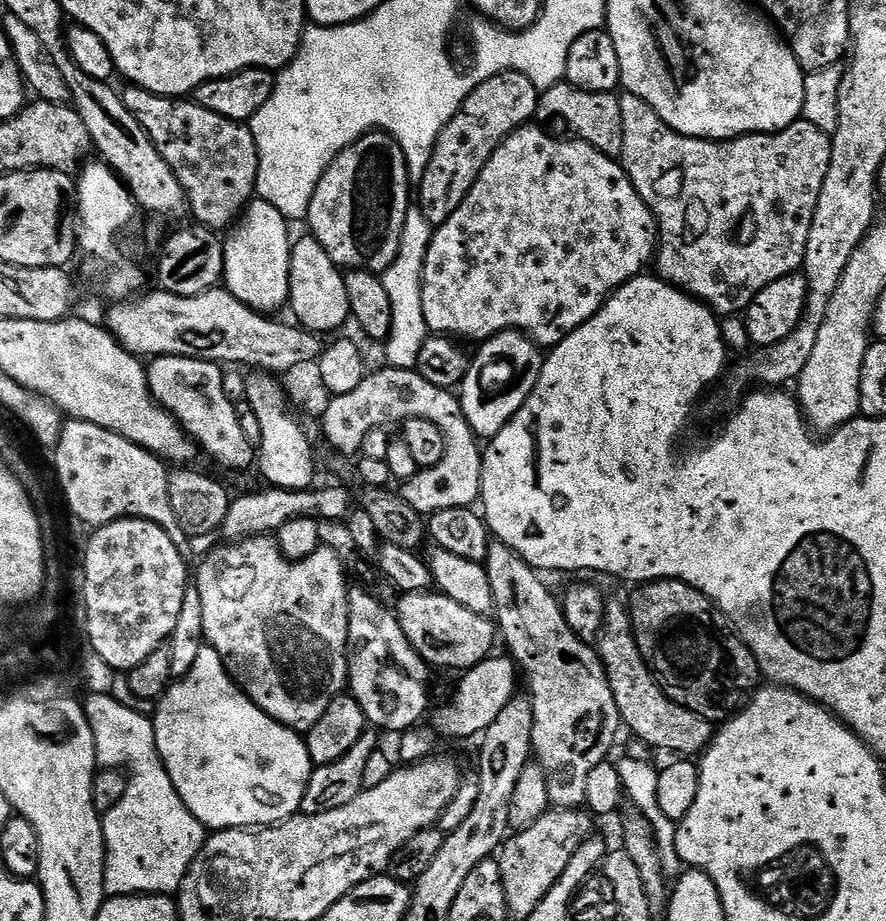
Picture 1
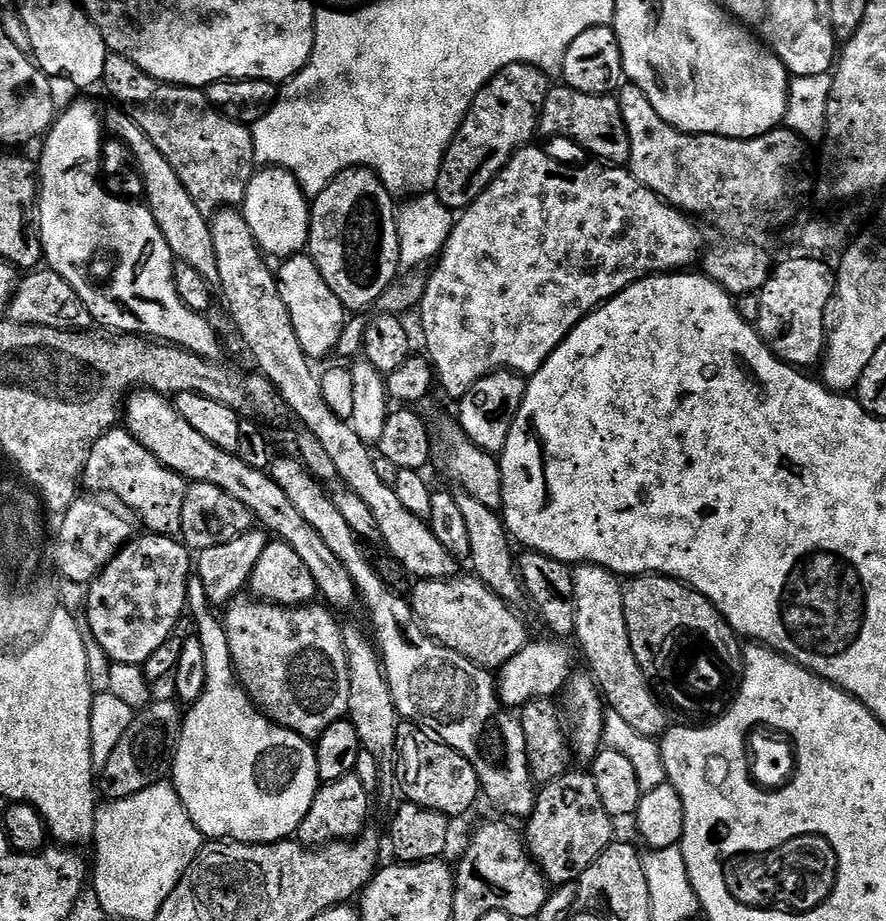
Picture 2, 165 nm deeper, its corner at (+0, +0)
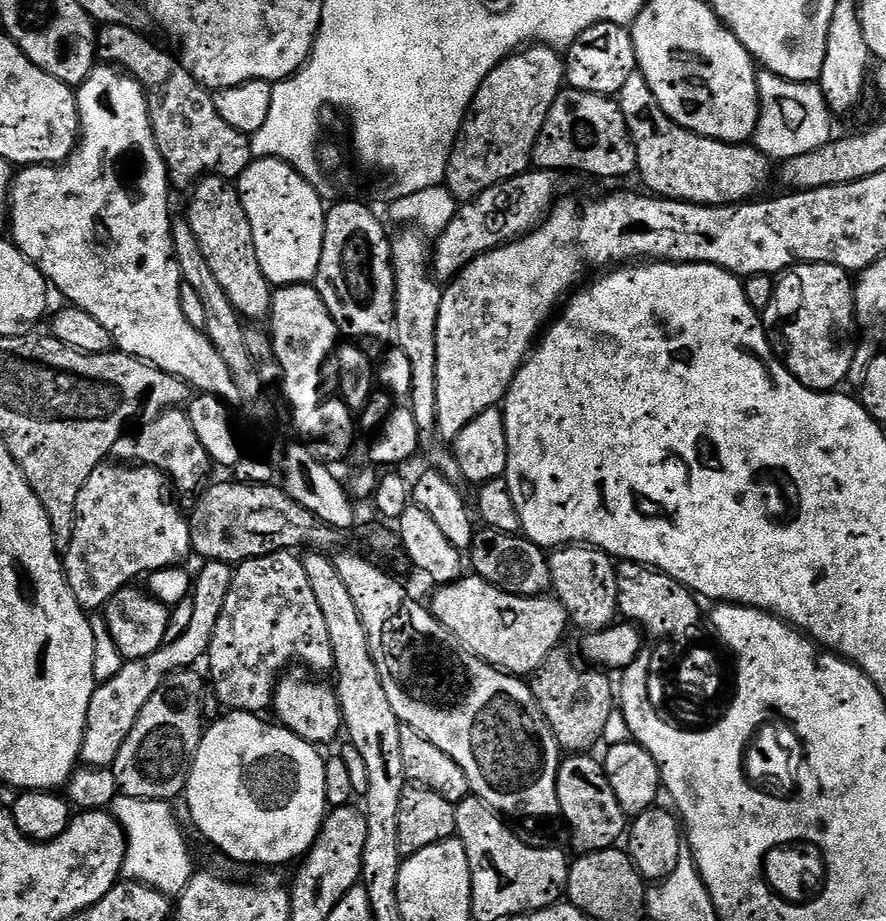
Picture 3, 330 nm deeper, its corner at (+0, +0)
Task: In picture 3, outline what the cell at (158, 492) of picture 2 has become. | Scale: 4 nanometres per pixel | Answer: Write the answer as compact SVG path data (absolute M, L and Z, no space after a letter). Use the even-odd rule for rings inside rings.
M184 410L164 412L157 420L151 420L149 424L143 425L139 430L124 435L112 447L112 456L120 462L131 462L136 466L156 468L164 473L171 483L173 480L178 487L185 488L188 492L194 491L193 493L205 483L203 480L207 478L208 468L210 469L206 446L202 446L202 442L198 442L198 434L194 434L194 426L190 426L190 418L187 411Z

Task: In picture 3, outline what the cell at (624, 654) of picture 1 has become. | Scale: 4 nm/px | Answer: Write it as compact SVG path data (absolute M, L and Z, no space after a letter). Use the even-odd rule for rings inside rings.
M574 544L557 548L548 556L552 592L560 605L567 610L573 625L584 628L585 633L611 628L618 616L617 561L600 548Z

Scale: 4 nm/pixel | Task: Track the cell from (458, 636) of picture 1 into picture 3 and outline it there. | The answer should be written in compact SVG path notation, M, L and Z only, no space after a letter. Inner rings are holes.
M475 574L465 575L452 584L439 585L435 591L432 604L430 603L432 617L442 626L446 626L446 630L450 630L450 634L458 638L460 645L470 650L470 654L513 676L531 677L532 672L538 670L538 666L542 666L545 658L561 647L560 639L563 638L564 631L570 628L568 612L560 605L559 600L547 595L515 596L503 592L501 588L495 588L490 582Z

